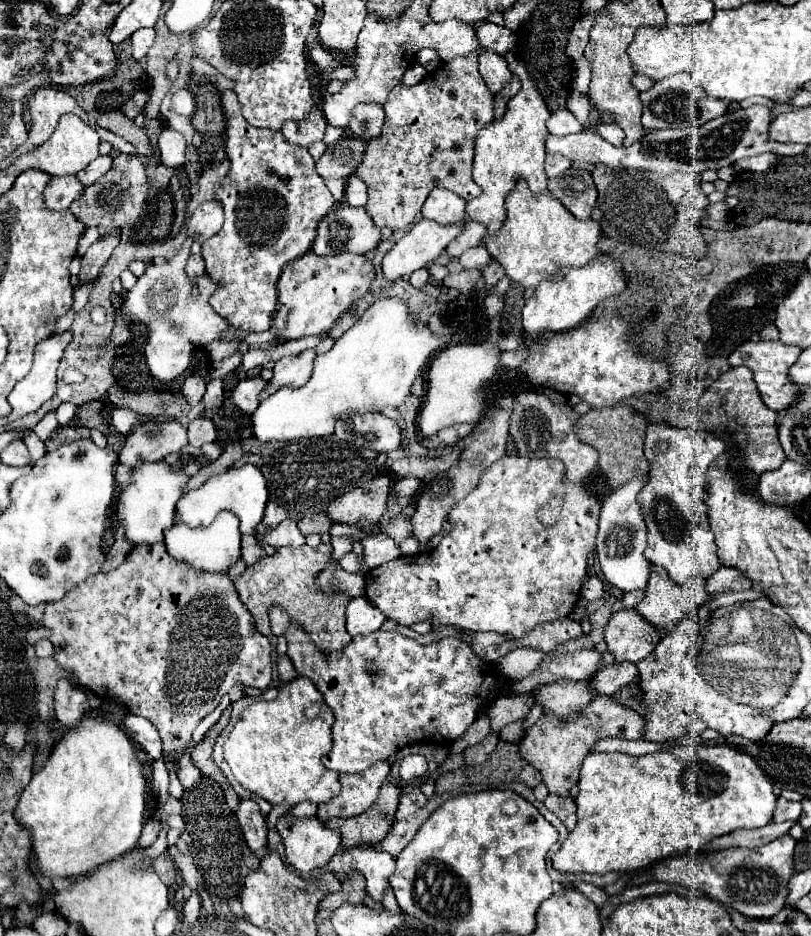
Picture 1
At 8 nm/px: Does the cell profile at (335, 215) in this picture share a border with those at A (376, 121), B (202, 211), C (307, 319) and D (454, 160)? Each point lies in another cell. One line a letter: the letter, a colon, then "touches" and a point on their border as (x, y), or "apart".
A: apart
B: apart
C: touches (336, 253)
D: touches (371, 218)

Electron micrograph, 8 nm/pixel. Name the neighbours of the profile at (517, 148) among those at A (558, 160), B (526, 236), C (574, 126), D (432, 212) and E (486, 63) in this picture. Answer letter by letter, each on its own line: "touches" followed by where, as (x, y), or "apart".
A: touches (544, 165)
B: touches (507, 195)
C: touches (545, 124)
D: touches (464, 209)
E: touches (507, 64)

